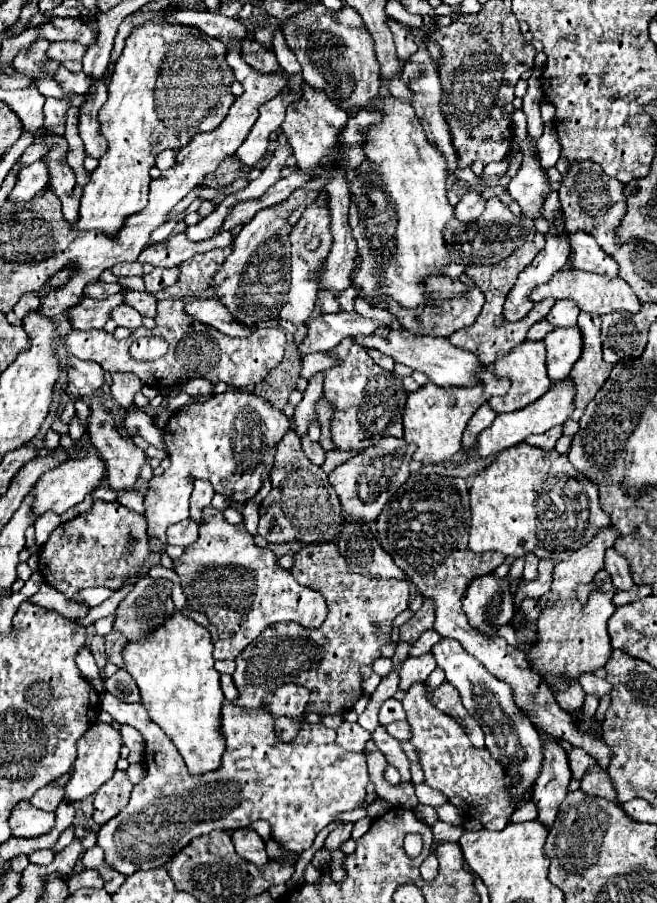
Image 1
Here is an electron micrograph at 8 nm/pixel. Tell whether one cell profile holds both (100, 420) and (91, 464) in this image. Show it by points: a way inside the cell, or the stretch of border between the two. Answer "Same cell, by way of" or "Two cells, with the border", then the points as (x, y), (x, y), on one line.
Two cells, with the border (93, 450), (95, 452), (101, 453), (101, 456), (106, 460), (107, 477), (105, 478), (105, 483)

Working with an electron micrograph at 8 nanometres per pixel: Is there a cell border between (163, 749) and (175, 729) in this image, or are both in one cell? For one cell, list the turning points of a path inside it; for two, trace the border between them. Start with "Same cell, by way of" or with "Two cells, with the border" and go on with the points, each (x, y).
Two cells, with the border (150, 718), (156, 725), (160, 726), (160, 729), (168, 736), (168, 739), (172, 741), (174, 747), (178, 749), (178, 753), (186, 762), (186, 766)

